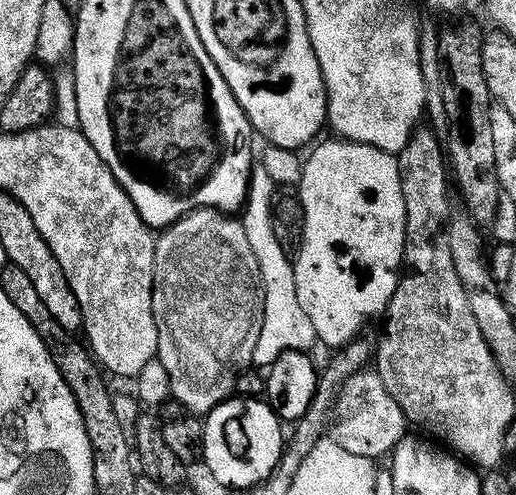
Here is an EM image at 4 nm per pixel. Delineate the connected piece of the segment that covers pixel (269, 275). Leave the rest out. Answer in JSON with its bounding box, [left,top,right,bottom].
[240,163,316,366]

